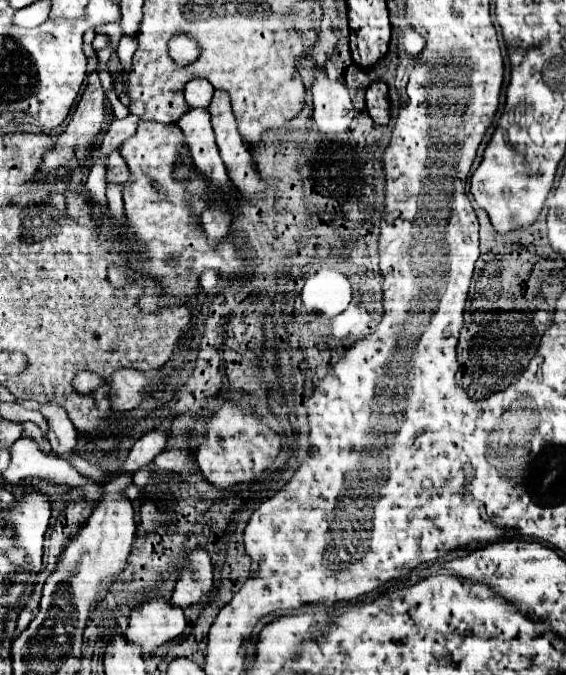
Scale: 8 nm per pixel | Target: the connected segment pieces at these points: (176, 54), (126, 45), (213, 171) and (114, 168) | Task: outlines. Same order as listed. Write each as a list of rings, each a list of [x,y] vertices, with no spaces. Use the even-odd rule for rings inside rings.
[[[176,35],[174,39],[170,39],[170,57],[180,63],[180,65],[188,65],[198,57],[198,45],[194,39],[186,37],[186,35]]]
[[[124,35],[124,37],[120,39],[118,47],[116,47],[116,55],[118,55],[120,63],[122,63],[124,75],[128,75],[128,73],[132,71],[132,55],[134,55],[134,51],[136,51],[136,37]]]
[[[190,109],[178,119],[178,125],[186,133],[186,141],[188,141],[194,165],[212,183],[224,189],[228,183],[228,175],[218,155],[218,147],[216,147],[212,123],[210,123],[210,113],[206,109]]]
[[[116,149],[110,153],[108,165],[106,165],[106,183],[124,187],[128,183],[128,179],[130,179],[130,169],[128,169],[126,161],[122,159],[120,149]]]

